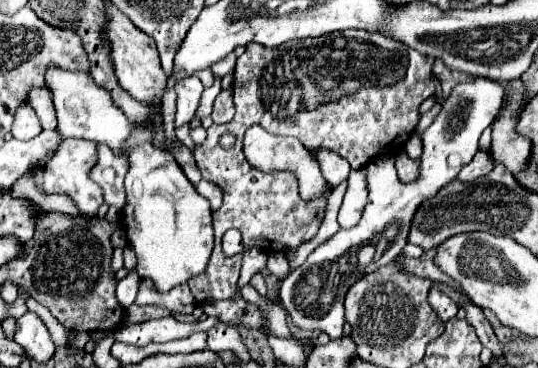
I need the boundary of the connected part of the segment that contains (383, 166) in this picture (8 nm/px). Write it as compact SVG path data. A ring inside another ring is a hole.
M473 77L473 83L455 85L449 97L443 99L435 121L421 135L421 173L415 181L398 183L398 179L394 178L394 155L377 157L367 165L367 205L363 209L361 221L351 229L339 229L337 235L319 245L307 257L307 261L295 269L281 285L281 305L299 329L325 331L331 339L343 337L343 299L347 289L359 277L363 277L363 273L371 273L401 255L403 247L407 245L407 235L415 211L423 201L435 197L443 185L451 183L457 173L475 157L479 137L499 115L503 97L503 85L485 77ZM393 225L399 229L391 235L387 231ZM365 247L369 247L373 253L369 263L361 263L359 259L359 251Z

